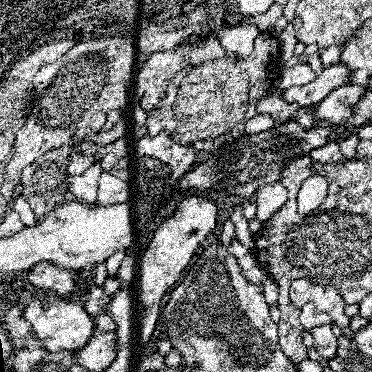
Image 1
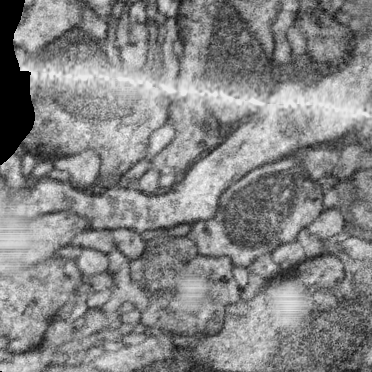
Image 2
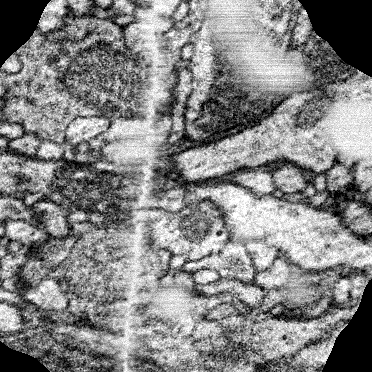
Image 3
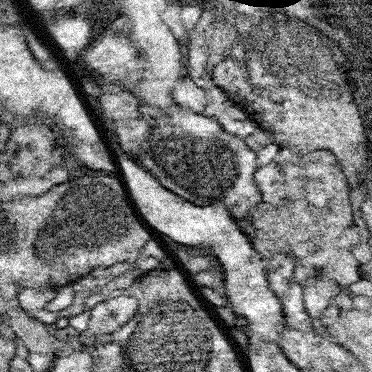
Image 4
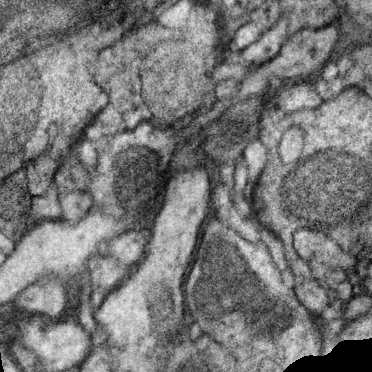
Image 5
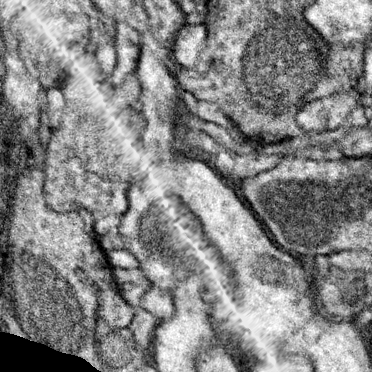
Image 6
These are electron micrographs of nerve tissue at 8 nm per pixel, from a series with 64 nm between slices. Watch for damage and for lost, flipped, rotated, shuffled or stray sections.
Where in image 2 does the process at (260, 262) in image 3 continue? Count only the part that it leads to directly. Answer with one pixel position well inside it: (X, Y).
(332, 221)

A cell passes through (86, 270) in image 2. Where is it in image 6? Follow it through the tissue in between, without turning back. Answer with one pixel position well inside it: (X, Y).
(106, 54)

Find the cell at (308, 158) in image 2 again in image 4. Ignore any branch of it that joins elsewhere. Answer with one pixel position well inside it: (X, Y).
(128, 133)

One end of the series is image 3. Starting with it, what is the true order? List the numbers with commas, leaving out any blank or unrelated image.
3, 1, 5, 6, 4, 2

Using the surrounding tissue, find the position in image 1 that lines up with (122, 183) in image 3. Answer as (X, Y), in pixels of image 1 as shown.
(248, 174)

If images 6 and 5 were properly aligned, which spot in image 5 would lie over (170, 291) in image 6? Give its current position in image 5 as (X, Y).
(86, 212)

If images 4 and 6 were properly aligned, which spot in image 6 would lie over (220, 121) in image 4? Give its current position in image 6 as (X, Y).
(139, 273)

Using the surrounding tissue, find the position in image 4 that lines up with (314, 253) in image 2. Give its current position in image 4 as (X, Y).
(219, 94)

